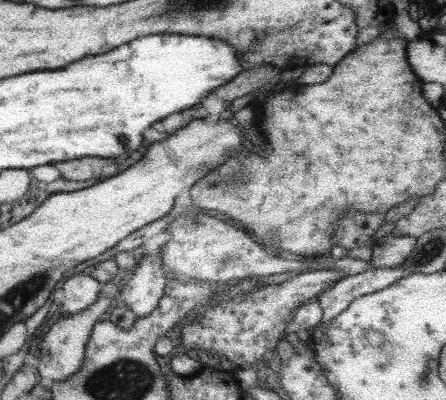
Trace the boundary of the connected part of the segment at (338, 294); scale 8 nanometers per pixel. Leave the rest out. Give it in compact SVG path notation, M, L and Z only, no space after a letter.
M394 266L394 268L373 268L338 279L334 286L324 289L316 296L315 300L321 309L321 320L316 328L333 320L334 316L346 310L358 296L382 290L404 275L406 274L402 266Z

